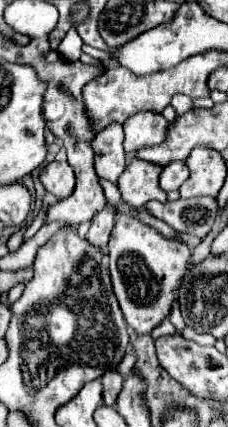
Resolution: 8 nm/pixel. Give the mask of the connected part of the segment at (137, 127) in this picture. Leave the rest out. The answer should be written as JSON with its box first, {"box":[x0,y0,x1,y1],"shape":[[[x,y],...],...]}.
{"box":[123,112,169,154],"shape":[[[137,112],[125,124],[125,142],[123,148],[127,154],[133,154],[145,146],[157,146],[165,142],[169,122],[157,112]]]}

